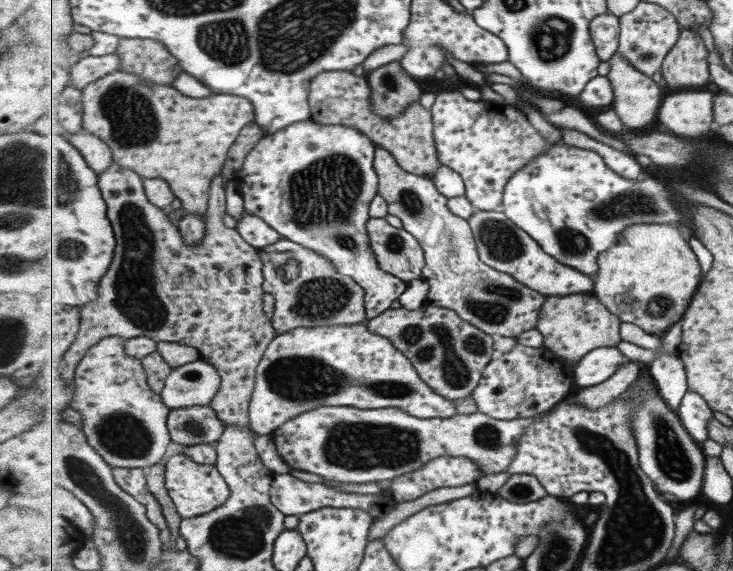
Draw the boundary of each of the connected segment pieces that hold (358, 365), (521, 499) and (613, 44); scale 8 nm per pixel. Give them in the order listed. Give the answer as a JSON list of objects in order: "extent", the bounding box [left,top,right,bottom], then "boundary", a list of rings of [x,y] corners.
[{"extent":[249,322,457,434],"boundary":[[[366,322],[337,324],[315,328],[294,328],[277,335],[268,346],[257,369],[257,380],[249,420],[254,433],[273,434],[295,416],[325,406],[349,406],[365,409],[396,407],[417,418],[452,418],[457,415],[455,404],[431,388],[417,372],[416,365],[388,337],[372,332]]]},{"extent":[496,474,548,503],"boundary":[[[512,474],[496,494],[516,503],[528,503],[547,496],[548,490],[535,475]]]},{"extent":[591,12,620,62],"boundary":[[[611,12],[601,14],[592,20],[591,29],[597,56],[602,62],[611,61],[620,49],[620,17]]]}]

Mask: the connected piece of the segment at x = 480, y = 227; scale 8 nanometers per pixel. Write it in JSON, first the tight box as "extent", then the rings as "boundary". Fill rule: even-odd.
{"extent":[468,211,595,296],"boundary":[[[479,211],[468,219],[476,235],[480,259],[485,261],[489,266],[509,273],[516,277],[518,281],[526,284],[529,288],[547,296],[569,296],[581,292],[593,292],[595,281],[591,280],[580,269],[573,268],[572,265],[563,264],[556,257],[551,256],[544,248],[528,233],[525,232],[518,224],[515,224],[506,214],[501,211]]]}

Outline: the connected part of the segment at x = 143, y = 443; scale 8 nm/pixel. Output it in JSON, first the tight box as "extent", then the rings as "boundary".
{"extent":[71,337,172,468],"boundary":[[[107,337],[87,351],[74,375],[76,390],[71,409],[85,415],[83,432],[88,437],[89,444],[96,448],[113,468],[151,468],[164,460],[172,440],[168,428],[172,410],[167,408],[160,394],[153,392],[142,359],[129,356],[126,341],[123,337]]]}

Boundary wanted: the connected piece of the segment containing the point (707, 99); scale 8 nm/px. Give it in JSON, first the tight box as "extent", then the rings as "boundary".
{"extent":[659,89,714,140],"boundary":[[[699,89],[666,90],[659,120],[669,131],[687,140],[703,140],[711,135],[714,121],[713,92]]]}

